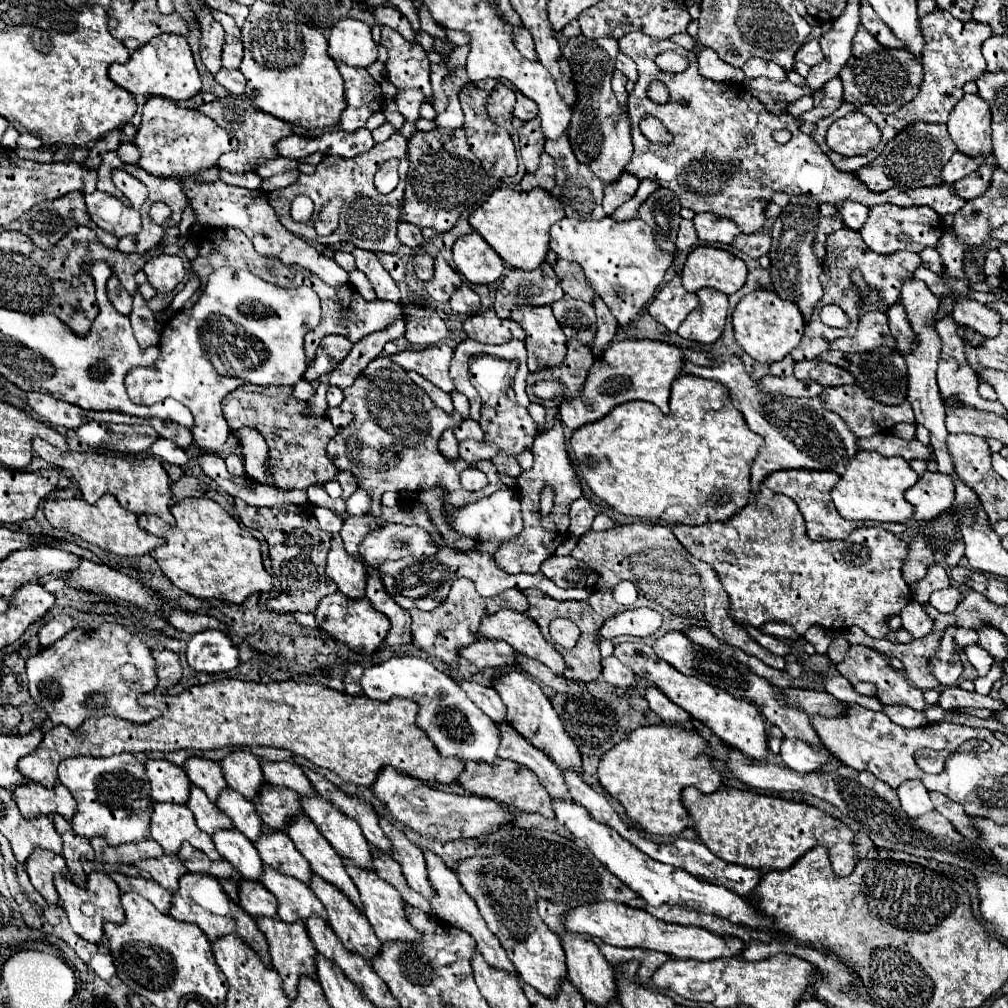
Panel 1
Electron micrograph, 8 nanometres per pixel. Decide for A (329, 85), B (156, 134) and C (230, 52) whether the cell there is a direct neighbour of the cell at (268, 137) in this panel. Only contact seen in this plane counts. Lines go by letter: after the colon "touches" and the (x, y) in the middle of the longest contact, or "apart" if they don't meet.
A: touches (267, 112)
B: touches (222, 128)
C: apart

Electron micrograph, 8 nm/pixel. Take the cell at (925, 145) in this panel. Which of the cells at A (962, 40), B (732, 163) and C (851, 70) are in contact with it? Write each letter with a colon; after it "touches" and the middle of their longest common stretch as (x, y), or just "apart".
A: touches (894, 137)
B: touches (893, 187)
C: apart

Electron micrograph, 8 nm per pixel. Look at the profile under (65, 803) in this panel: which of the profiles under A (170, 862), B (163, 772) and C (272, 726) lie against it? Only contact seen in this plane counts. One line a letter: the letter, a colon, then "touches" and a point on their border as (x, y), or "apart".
A: apart
B: apart
C: touches (42, 784)

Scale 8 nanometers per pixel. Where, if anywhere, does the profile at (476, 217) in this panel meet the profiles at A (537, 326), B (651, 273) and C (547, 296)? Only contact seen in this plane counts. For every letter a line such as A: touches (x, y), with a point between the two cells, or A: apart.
A: apart
B: touches (550, 229)
C: touches (527, 270)

